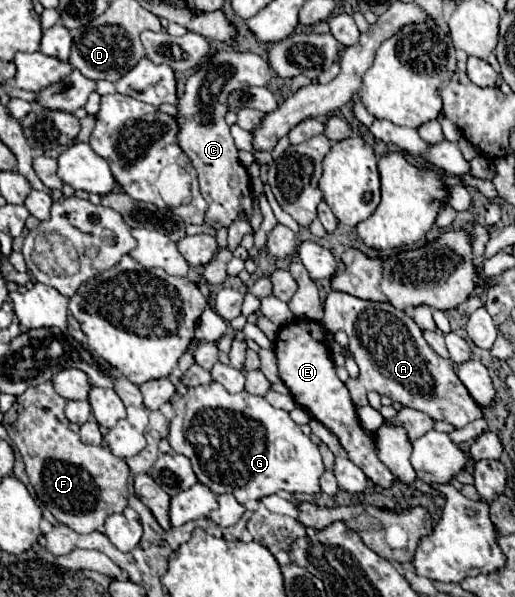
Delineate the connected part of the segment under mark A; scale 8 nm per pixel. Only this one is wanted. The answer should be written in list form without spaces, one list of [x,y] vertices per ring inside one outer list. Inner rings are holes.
[[[330,292],[324,300],[320,324],[330,332],[344,330],[348,334],[348,350],[360,368],[356,380],[346,380],[346,388],[356,408],[368,404],[368,392],[378,392],[380,396],[386,394],[394,402],[420,410],[434,420],[450,422],[454,428],[464,428],[468,422],[482,418],[482,408],[458,380],[452,362],[438,356],[428,346],[418,324],[404,310],[398,310],[388,302],[364,302],[344,292]]]

